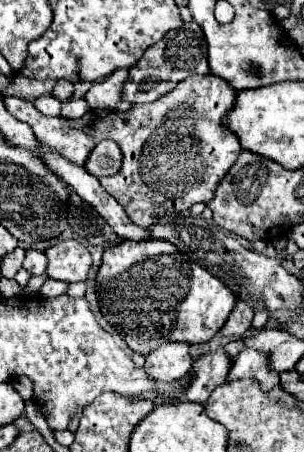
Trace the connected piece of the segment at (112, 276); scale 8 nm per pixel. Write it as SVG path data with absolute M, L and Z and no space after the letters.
M123 240L115 246L109 246L103 252L103 260L97 272L97 302L105 320L123 336L127 346L147 356L149 350L159 346L161 342L187 342L187 344L205 344L209 342L225 324L229 312L235 306L235 296L231 290L203 270L199 264L191 260L177 260L177 248L171 242L161 240Z

